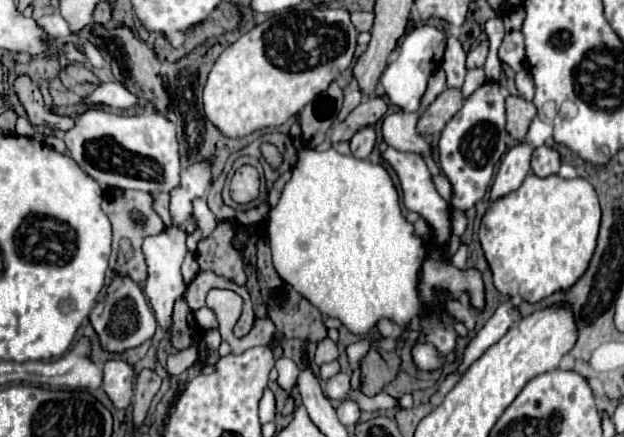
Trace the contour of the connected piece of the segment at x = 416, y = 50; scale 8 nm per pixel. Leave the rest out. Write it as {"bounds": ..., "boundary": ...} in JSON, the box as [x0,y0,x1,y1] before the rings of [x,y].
{"bounds":[381,26,445,112],"boundary":[[[415,26],[399,44],[393,60],[389,62],[389,66],[385,68],[383,76],[381,76],[381,84],[385,88],[385,96],[387,100],[405,110],[405,112],[415,112],[419,110],[421,106],[421,98],[427,90],[427,80],[429,80],[429,74],[431,70],[435,68],[435,58],[437,58],[437,52],[443,52],[445,50],[445,36],[439,28],[435,26]]]}

